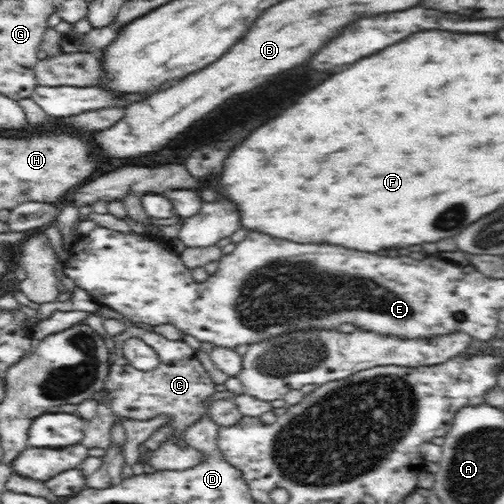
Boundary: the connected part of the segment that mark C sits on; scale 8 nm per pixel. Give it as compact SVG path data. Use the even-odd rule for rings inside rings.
M101 306L100 310L104 319L118 318L126 328L122 333L113 336L117 360L109 366L109 376L105 380L107 399L98 404L95 416L85 421L84 438L79 443L86 448L108 448L111 443L108 436L110 424L114 424L118 416L146 420L156 414L172 414L178 432L184 434L188 426L192 426L204 416L206 407L200 400L215 391L215 383L196 359L195 350L183 339L169 340L154 331L136 327L130 320L108 307ZM131 341L148 345L156 353L159 363L150 370L140 370L132 366L123 353L124 343Z

